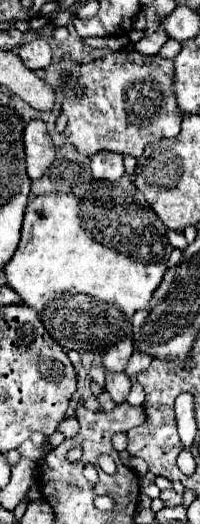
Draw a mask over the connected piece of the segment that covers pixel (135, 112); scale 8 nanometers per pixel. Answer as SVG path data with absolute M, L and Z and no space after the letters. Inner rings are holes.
M127 49L115 51L87 65L65 57L63 65L69 77L69 89L65 91L63 101L63 113L69 123L63 135L79 153L91 157L99 151L113 151L139 157L149 143L179 135L183 111L179 111L175 91L171 91L171 79L175 77L173 59L165 59L161 55L147 57ZM75 81L85 89L83 99L77 99L73 93Z

